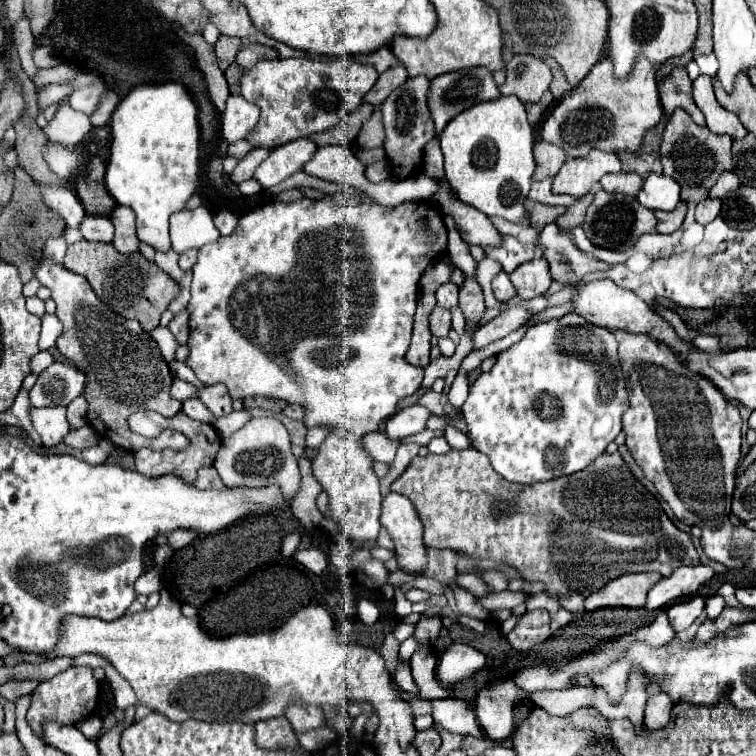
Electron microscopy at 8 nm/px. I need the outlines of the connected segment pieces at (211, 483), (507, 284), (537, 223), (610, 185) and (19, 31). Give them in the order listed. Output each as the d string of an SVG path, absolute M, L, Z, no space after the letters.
M214 466L200 468L200 470L198 470L198 478L196 478L196 482L194 482L194 484L196 484L200 490L208 490L208 488L222 488L222 486L224 486Z
M500 272L500 274L494 278L492 290L494 290L494 296L496 296L500 302L508 302L508 300L512 300L512 298L516 296L516 290L514 290L514 286L512 286L512 282L510 282L510 278L508 278L506 272Z
M526 200L526 202L524 202L524 206L526 206L528 214L530 214L530 226L532 226L532 228L536 228L538 232L540 232L546 224L554 222L560 214L564 214L564 212L566 212L566 208L564 208L564 206L548 206L548 204L532 202L532 200Z
M620 172L620 174L606 174L606 176L602 176L600 184L602 184L602 188L608 194L626 194L626 196L636 198L638 192L640 192L640 186L644 182L634 172Z
M22 18L16 26L16 40L14 40L14 46L18 50L18 56L20 56L20 62L22 62L22 68L24 72L28 74L30 80L36 78L38 74L38 66L34 64L32 60L32 52L34 52L34 38L32 38L32 32L30 32L30 24L26 18Z

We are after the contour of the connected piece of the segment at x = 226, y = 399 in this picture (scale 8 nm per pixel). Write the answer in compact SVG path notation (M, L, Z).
M214 384L214 386L204 386L204 390L198 392L198 398L208 406L208 410L214 416L226 416L232 412L232 398L226 390L224 384Z

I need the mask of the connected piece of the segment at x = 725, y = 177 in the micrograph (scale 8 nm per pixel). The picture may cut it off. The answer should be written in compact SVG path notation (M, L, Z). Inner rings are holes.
M724 172L720 174L718 182L710 190L710 198L726 198L730 192L734 192L740 186L740 180L736 178L734 172Z

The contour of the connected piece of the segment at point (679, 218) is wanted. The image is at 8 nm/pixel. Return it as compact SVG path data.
M680 202L672 212L658 210L656 212L656 220L658 220L656 232L660 232L660 234L672 234L672 232L676 232L682 226L684 216L686 216L686 204L684 202Z

